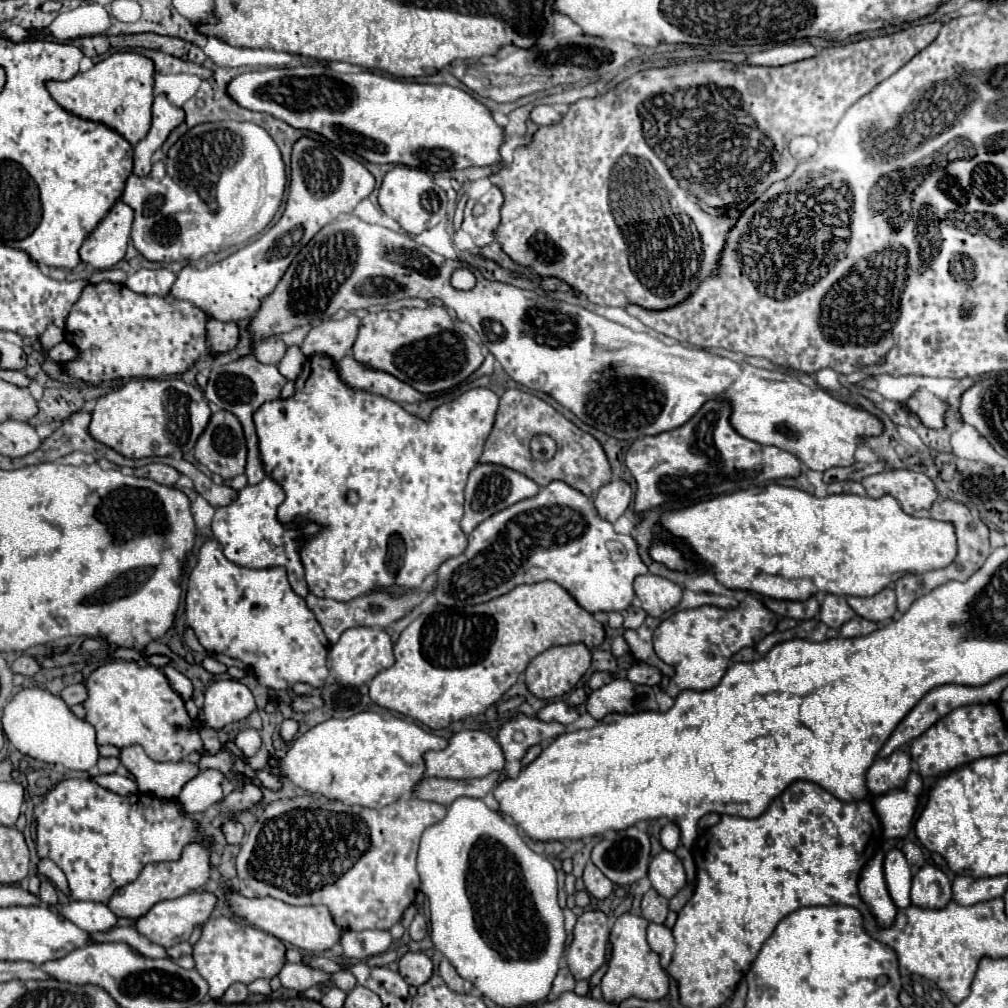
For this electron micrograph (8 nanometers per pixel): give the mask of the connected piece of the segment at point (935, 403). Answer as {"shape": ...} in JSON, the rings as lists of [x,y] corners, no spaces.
{"shape":[[[917,392],[905,402],[905,406],[911,412],[915,412],[927,428],[943,428],[943,414],[947,410],[947,404],[941,402],[939,398]]]}

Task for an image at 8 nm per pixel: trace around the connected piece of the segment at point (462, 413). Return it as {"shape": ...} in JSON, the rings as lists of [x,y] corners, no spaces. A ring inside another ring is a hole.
{"shape":[[[315,354],[311,358],[307,358],[307,362],[303,364],[303,372],[299,374],[299,378],[295,380],[295,394],[287,400],[273,400],[273,402],[265,402],[257,412],[255,412],[255,426],[257,426],[257,436],[259,436],[259,450],[261,450],[261,458],[263,458],[263,466],[269,478],[273,478],[275,482],[281,484],[281,488],[285,490],[285,502],[279,506],[279,520],[285,526],[295,524],[297,520],[303,518],[311,518],[315,522],[319,522],[323,526],[321,534],[317,534],[317,538],[313,538],[311,542],[305,542],[303,552],[301,552],[301,560],[305,566],[305,578],[309,584],[309,592],[315,594],[317,598],[333,598],[337,602],[349,602],[357,596],[367,594],[373,588],[389,588],[389,586],[401,586],[401,588],[419,588],[423,584],[423,580],[433,574],[437,570],[437,566],[453,556],[459,556],[465,546],[467,546],[467,536],[463,534],[459,522],[463,518],[463,492],[465,492],[465,484],[467,484],[467,476],[469,472],[479,464],[479,458],[483,454],[483,446],[487,436],[493,430],[495,424],[495,414],[497,414],[497,406],[499,406],[499,396],[495,392],[491,392],[489,388],[471,388],[467,392],[463,392],[459,398],[437,406],[429,420],[421,420],[413,414],[409,414],[405,408],[401,408],[397,402],[379,396],[379,394],[371,394],[365,390],[353,390],[349,388],[343,380],[339,380],[339,374],[331,362],[329,356],[325,354]],[[355,490],[359,494],[359,502],[357,504],[349,504],[347,502],[347,492]]]}

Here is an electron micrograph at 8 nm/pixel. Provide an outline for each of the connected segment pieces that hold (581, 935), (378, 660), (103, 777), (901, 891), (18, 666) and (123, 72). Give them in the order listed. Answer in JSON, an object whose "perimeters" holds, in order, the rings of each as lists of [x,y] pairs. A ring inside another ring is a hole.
{"perimeters":[[[[589,910],[579,916],[573,934],[575,938],[565,954],[565,960],[575,980],[587,980],[605,962],[609,920],[603,912]]],[[[349,628],[339,638],[337,644],[331,646],[327,656],[329,674],[343,686],[361,686],[369,682],[379,670],[393,666],[393,642],[385,630],[379,628]]],[[[99,774],[91,778],[93,782],[97,782],[99,786],[115,792],[115,794],[135,794],[137,792],[137,784],[127,778],[127,776],[119,776],[119,774]]],[[[891,850],[885,854],[883,862],[883,872],[885,872],[885,882],[889,888],[889,894],[895,902],[897,908],[907,908],[911,904],[911,882],[913,874],[911,868],[903,856],[901,850]]],[[[19,656],[13,664],[11,664],[13,674],[23,674],[23,676],[35,676],[39,672],[39,666],[35,662],[35,658],[31,656]]],[[[117,52],[95,64],[91,70],[79,72],[71,80],[47,82],[49,94],[67,112],[113,128],[123,138],[127,138],[133,146],[149,132],[153,88],[155,88],[153,60],[137,52]]]]}

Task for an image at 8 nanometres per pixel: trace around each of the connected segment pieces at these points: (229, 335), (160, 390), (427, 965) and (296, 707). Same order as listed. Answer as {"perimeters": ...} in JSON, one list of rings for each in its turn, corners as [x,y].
{"perimeters":[[[[209,318],[207,322],[207,342],[211,356],[225,354],[233,350],[239,342],[239,326],[235,322],[219,322]]],[[[139,378],[131,380],[121,390],[99,398],[89,424],[89,434],[125,458],[171,456],[175,448],[179,452],[191,452],[209,420],[211,408],[201,388],[179,378]]],[[[407,952],[399,960],[399,972],[411,986],[425,984],[433,974],[433,962],[423,952]]],[[[295,696],[291,700],[291,708],[293,712],[309,712],[313,708],[321,706],[321,698],[319,696]]]]}

